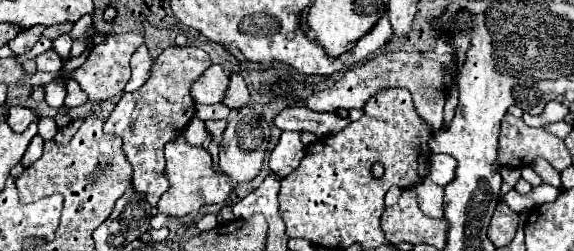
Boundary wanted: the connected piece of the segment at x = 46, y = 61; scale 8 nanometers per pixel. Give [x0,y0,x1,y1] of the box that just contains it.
[36,49,62,73]

